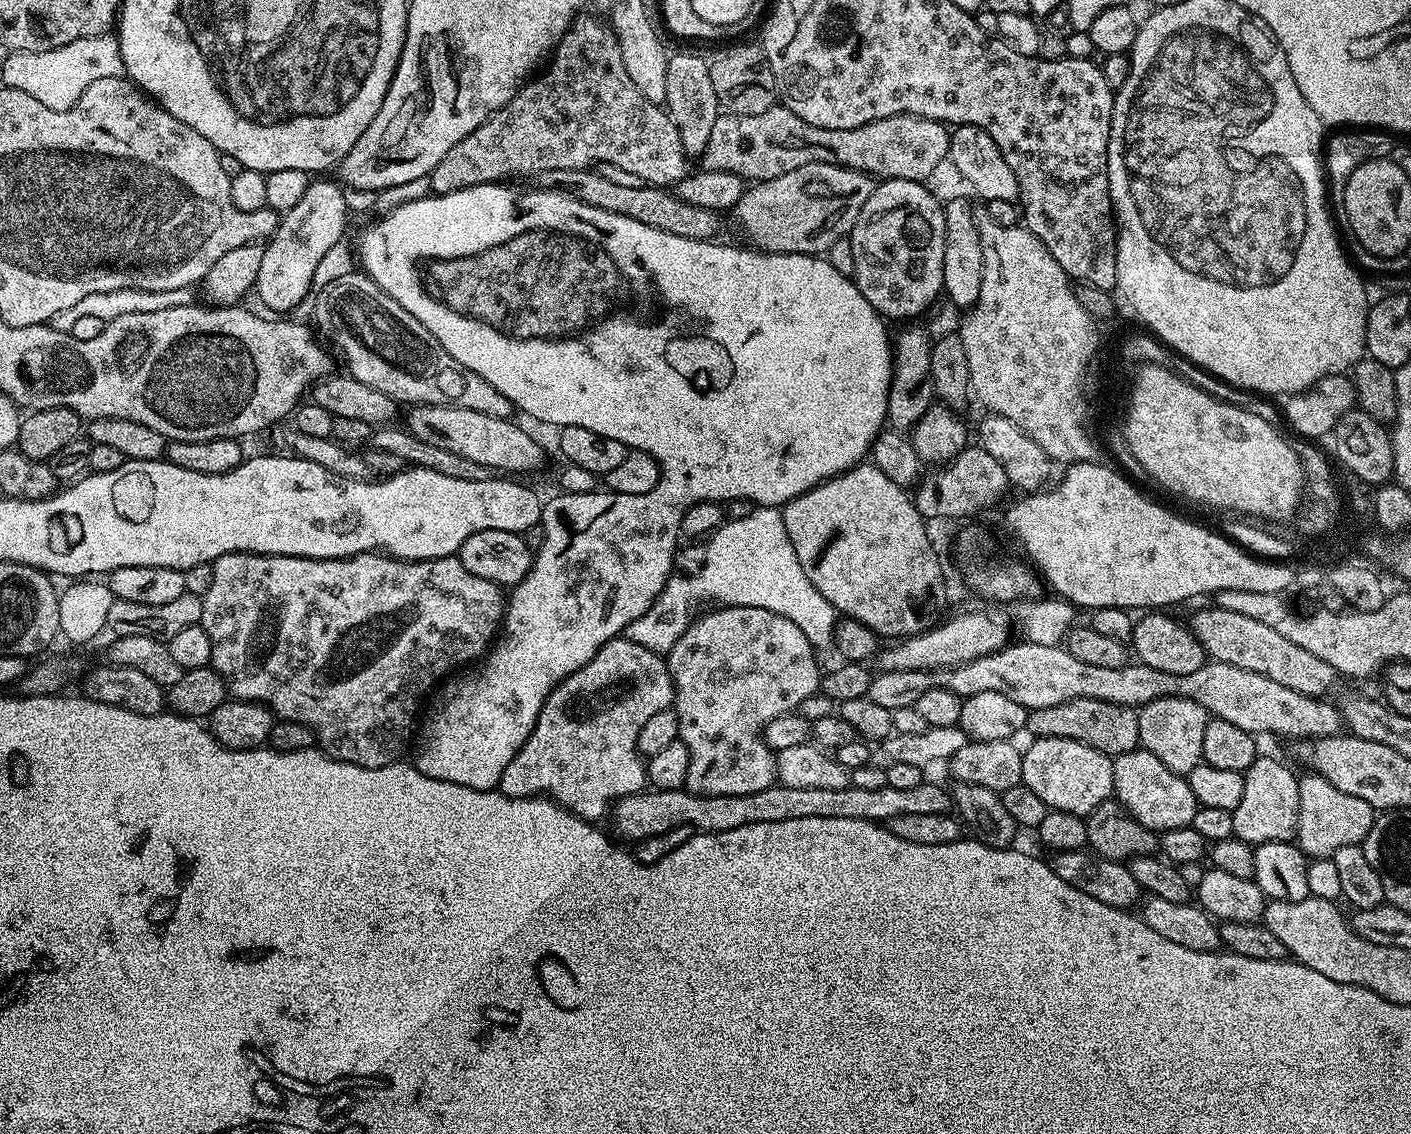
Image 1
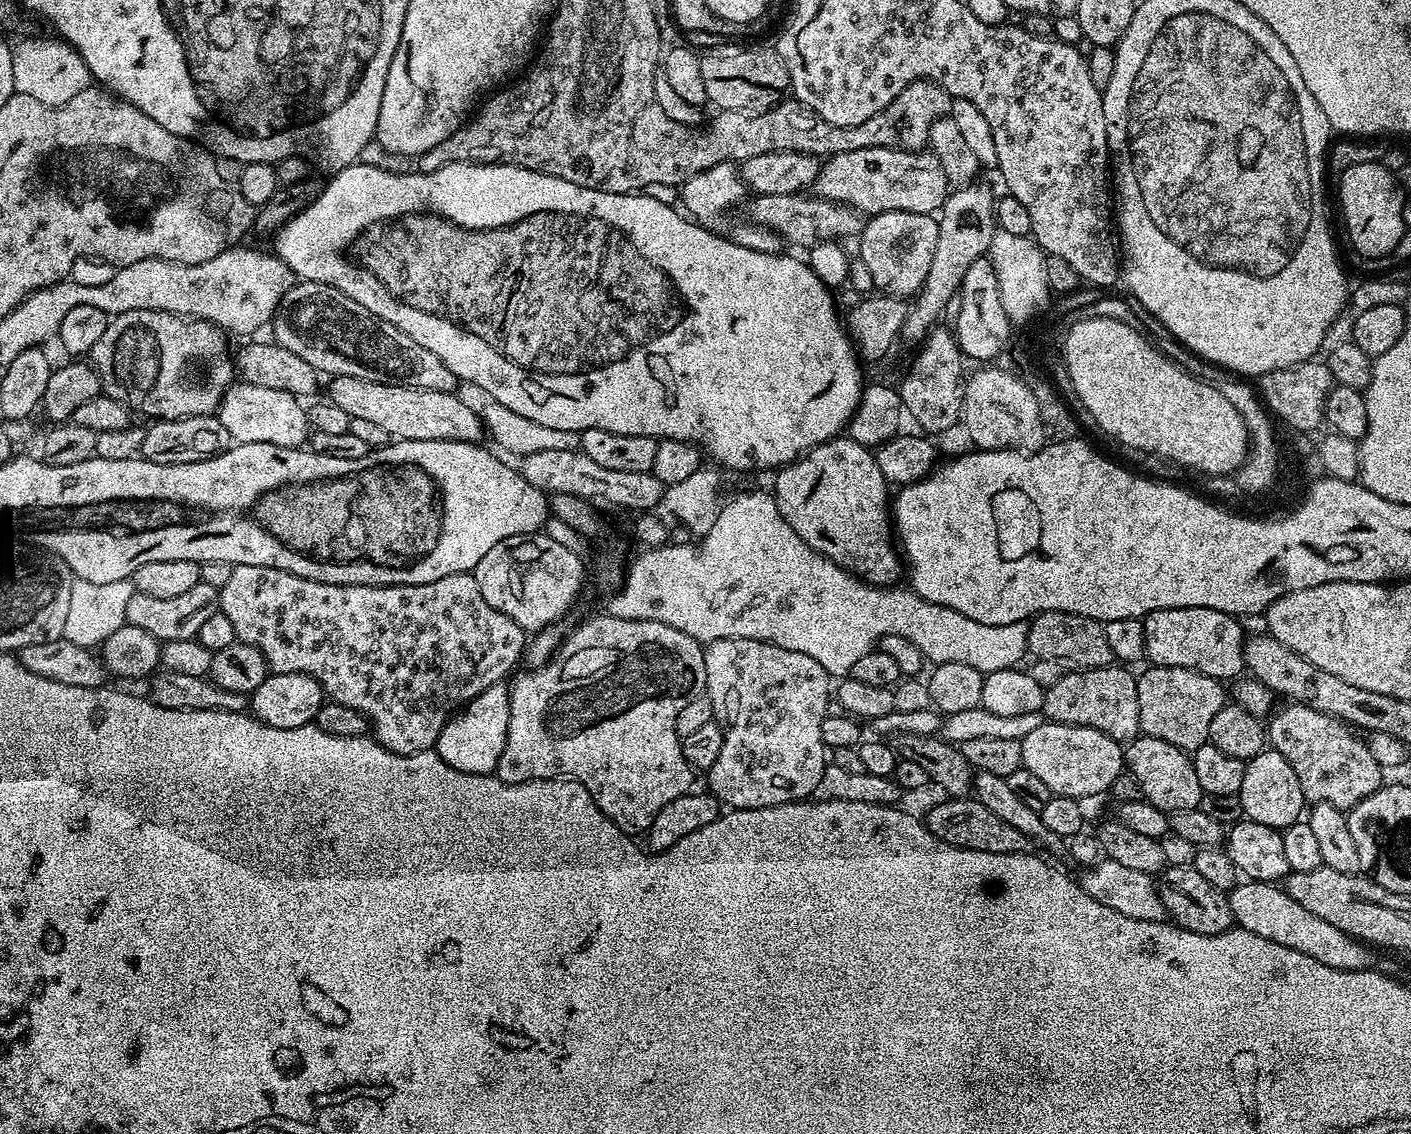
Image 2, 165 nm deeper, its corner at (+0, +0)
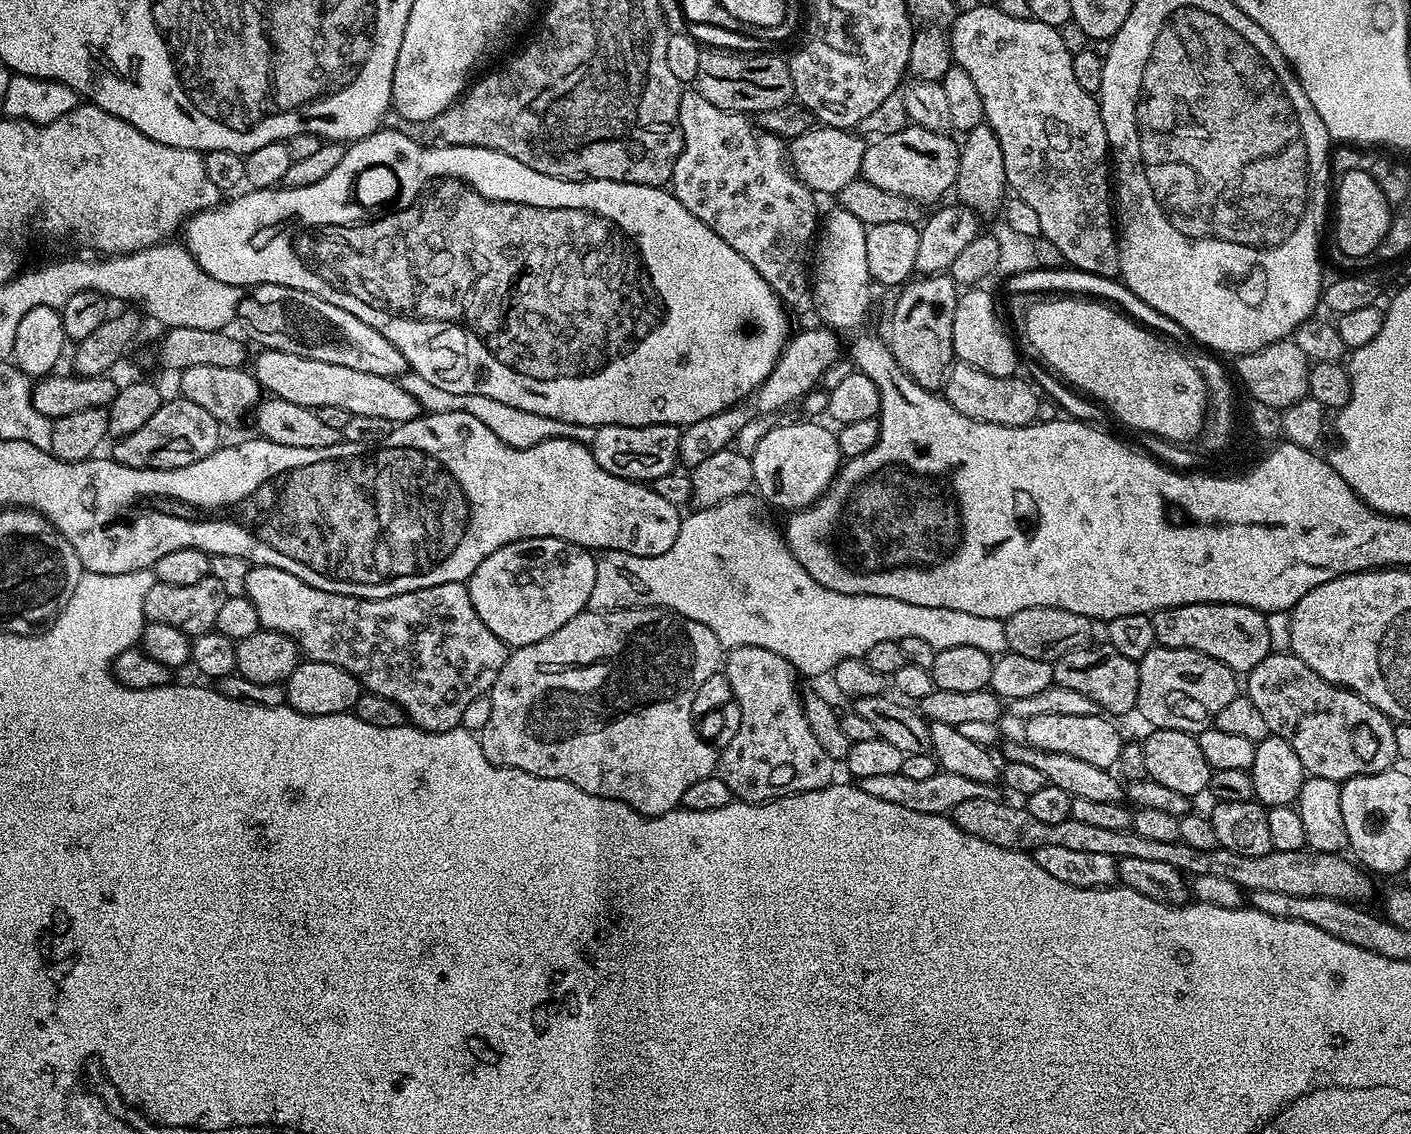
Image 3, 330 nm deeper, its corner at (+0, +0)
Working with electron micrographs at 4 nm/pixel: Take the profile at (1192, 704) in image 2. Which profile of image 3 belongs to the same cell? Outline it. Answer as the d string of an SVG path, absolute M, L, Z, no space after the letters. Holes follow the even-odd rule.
M1155 647L1138 661L1138 698L1135 711L1153 729L1182 730L1199 734L1213 727L1218 710L1222 710L1238 694L1237 673L1230 666L1198 654L1198 650Z

